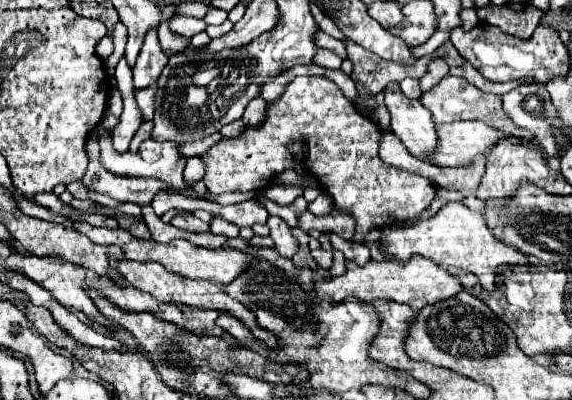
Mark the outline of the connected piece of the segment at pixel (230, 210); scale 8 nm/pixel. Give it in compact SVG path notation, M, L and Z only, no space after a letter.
M198 199L194 209L204 209L210 215L220 215L222 219L238 225L238 227L252 227L256 223L266 225L268 219L268 211L262 203L258 203L256 199L244 201L244 203L236 203L236 205L220 205L214 201L206 201L206 199Z

